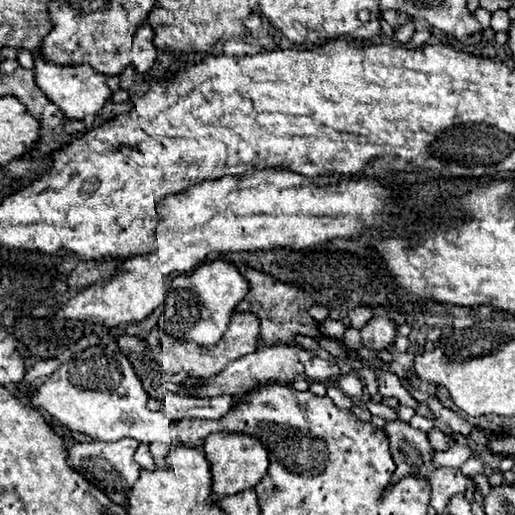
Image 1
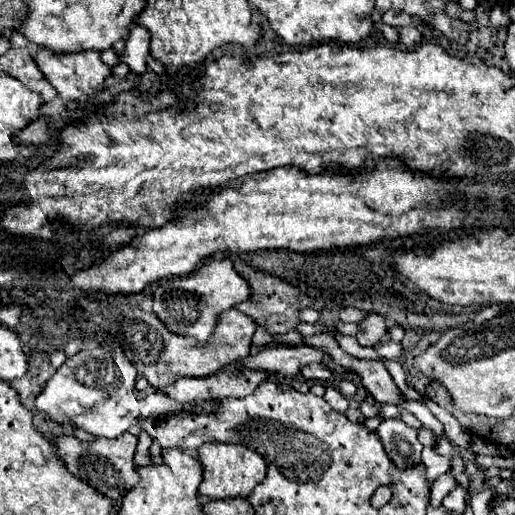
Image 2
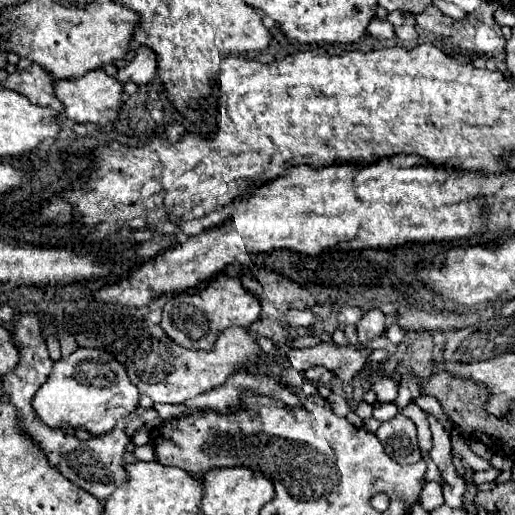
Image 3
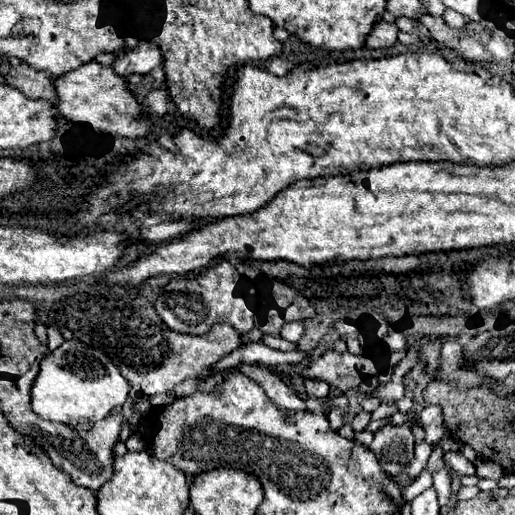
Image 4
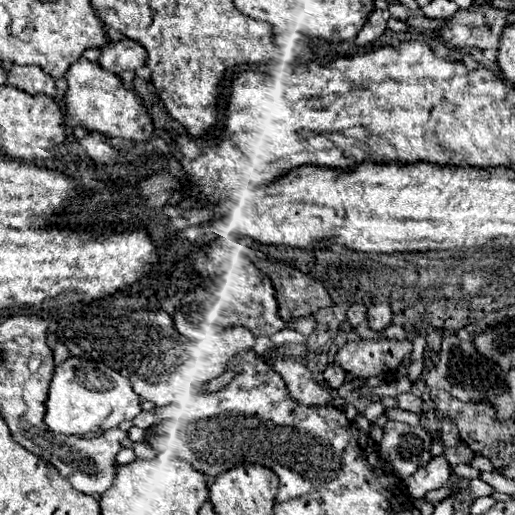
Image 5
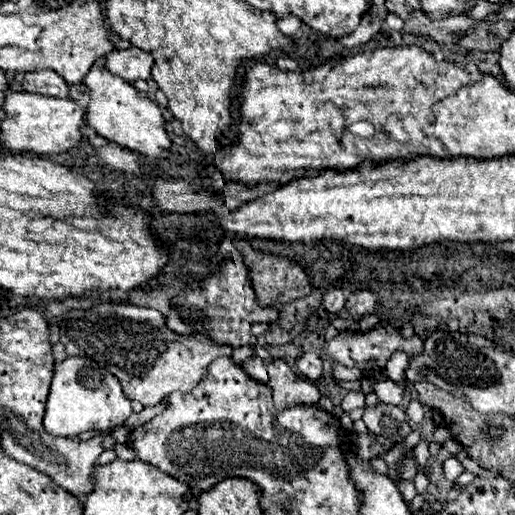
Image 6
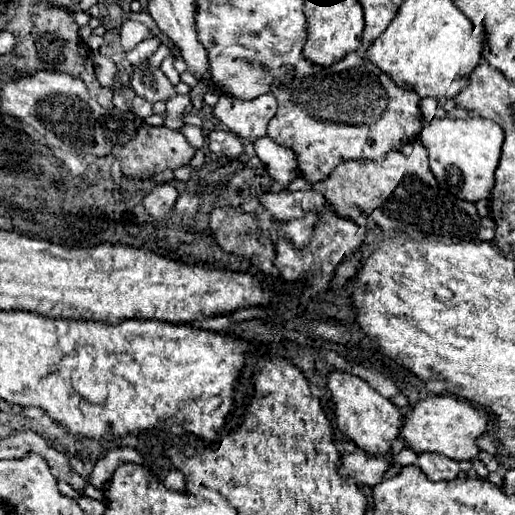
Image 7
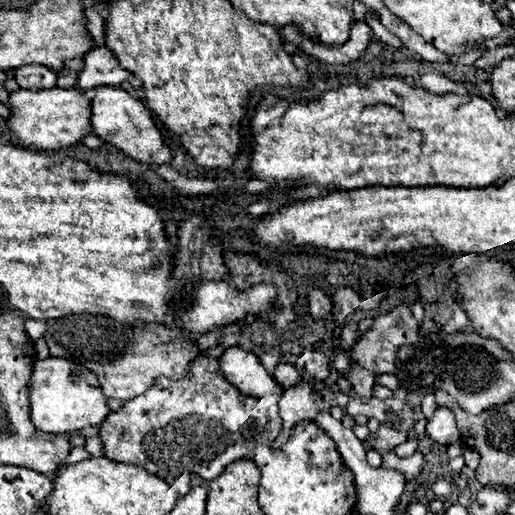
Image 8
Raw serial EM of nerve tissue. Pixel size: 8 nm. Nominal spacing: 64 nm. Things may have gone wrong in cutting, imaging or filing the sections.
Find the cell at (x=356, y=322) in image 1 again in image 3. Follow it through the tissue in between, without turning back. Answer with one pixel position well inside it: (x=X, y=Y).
(x=347, y=316)

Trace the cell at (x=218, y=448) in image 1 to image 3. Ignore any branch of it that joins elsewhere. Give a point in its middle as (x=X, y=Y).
(x=230, y=494)

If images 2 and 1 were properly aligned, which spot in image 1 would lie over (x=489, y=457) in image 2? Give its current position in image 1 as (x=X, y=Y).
(x=492, y=454)

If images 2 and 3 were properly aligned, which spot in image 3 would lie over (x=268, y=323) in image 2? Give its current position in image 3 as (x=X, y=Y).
(x=275, y=341)

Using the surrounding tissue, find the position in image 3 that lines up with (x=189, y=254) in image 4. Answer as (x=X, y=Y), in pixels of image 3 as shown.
(x=194, y=264)

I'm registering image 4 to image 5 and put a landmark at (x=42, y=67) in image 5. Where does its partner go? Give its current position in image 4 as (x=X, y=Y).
(x=47, y=66)

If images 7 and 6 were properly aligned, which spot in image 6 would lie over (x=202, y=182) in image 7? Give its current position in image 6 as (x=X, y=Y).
(x=320, y=320)

